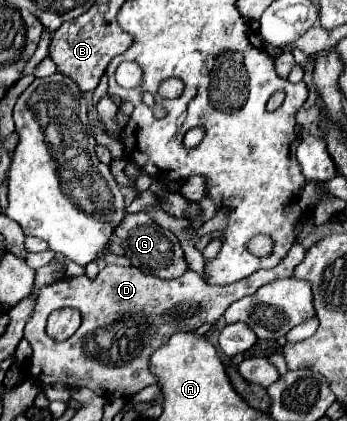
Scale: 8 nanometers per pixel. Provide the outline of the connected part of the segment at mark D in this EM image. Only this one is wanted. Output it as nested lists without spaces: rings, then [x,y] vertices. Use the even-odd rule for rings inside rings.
[[[296,242],[276,268],[258,270],[252,276],[228,286],[208,284],[192,270],[180,276],[178,282],[176,278],[162,280],[150,274],[142,274],[138,268],[116,264],[106,264],[94,280],[88,276],[56,280],[38,292],[36,308],[24,328],[24,336],[32,346],[30,374],[40,384],[64,382],[70,388],[86,386],[106,400],[130,398],[142,388],[158,382],[150,370],[148,358],[156,348],[166,344],[172,334],[194,332],[206,322],[216,322],[232,302],[254,294],[260,286],[272,280],[292,276],[294,268],[304,258],[304,252],[304,246]],[[62,306],[80,310],[82,326],[74,336],[58,342],[46,336],[46,318],[50,312]],[[108,338],[112,338],[110,344],[106,342]]]

